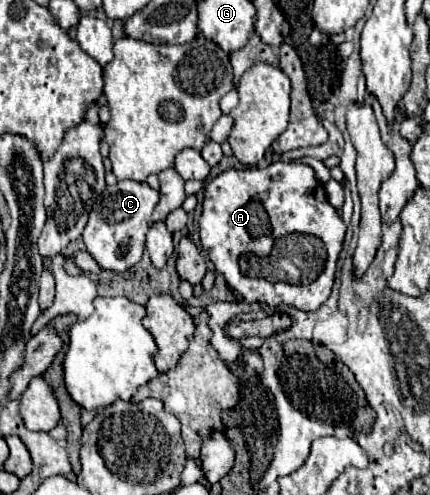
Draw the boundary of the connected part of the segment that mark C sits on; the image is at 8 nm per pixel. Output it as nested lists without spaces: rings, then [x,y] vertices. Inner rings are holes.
[[[120,181],[114,187],[106,187],[102,191],[82,233],[86,251],[96,259],[100,269],[126,271],[140,261],[146,243],[146,231],[150,227],[150,215],[158,203],[158,197],[160,193],[150,189],[148,183],[136,181]]]

